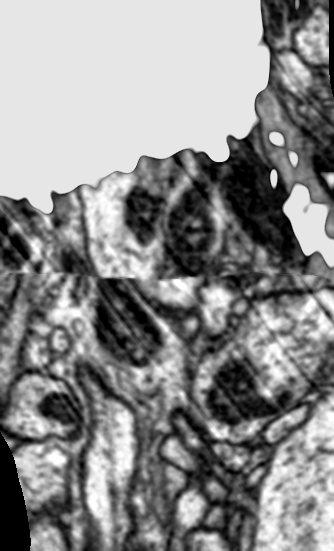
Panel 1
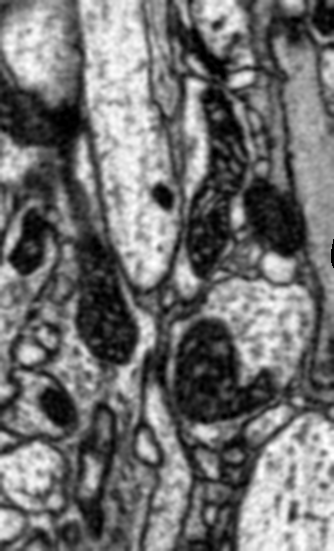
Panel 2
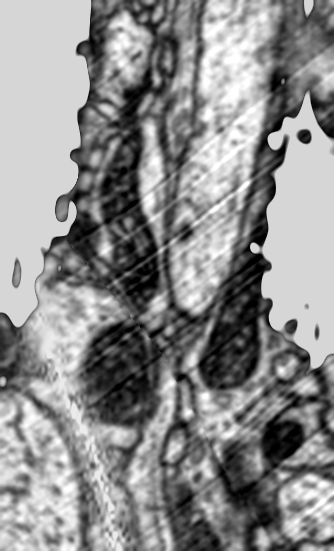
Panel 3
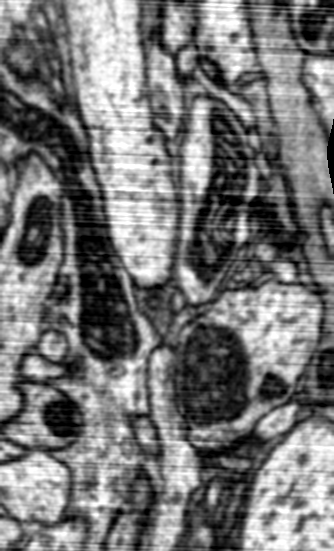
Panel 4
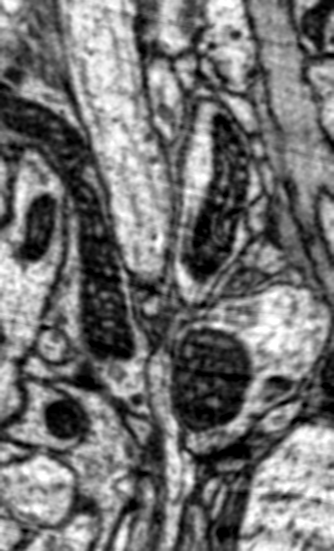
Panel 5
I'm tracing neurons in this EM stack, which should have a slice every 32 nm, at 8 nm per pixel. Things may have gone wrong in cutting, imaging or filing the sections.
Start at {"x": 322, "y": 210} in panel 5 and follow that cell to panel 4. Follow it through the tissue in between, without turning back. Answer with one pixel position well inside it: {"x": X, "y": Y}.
{"x": 328, "y": 229}

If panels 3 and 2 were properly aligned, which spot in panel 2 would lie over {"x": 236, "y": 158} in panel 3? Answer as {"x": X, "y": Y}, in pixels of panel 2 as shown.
{"x": 110, "y": 128}

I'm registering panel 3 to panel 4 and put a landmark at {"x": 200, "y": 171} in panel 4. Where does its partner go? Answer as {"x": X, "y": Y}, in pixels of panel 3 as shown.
{"x": 148, "y": 197}

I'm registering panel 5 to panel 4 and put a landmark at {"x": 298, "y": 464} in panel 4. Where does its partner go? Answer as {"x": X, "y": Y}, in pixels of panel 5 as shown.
{"x": 295, "y": 458}

